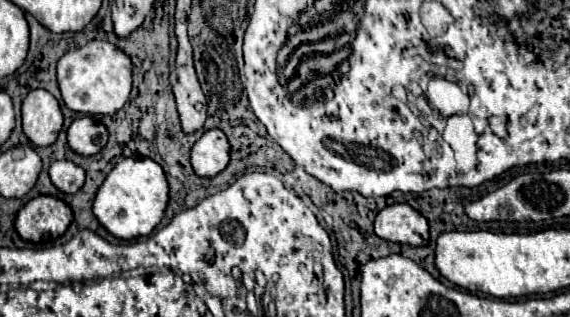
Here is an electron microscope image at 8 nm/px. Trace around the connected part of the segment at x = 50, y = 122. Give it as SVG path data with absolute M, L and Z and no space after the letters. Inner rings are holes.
M45 89L31 91L21 105L21 123L23 123L23 133L37 147L55 143L63 127L59 101Z

